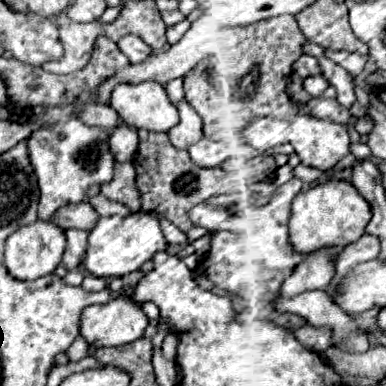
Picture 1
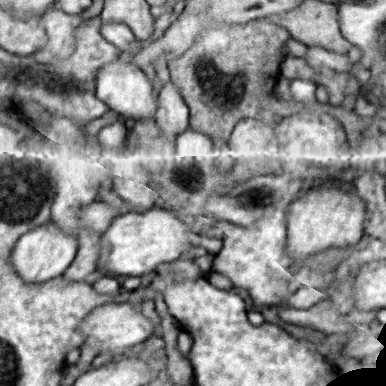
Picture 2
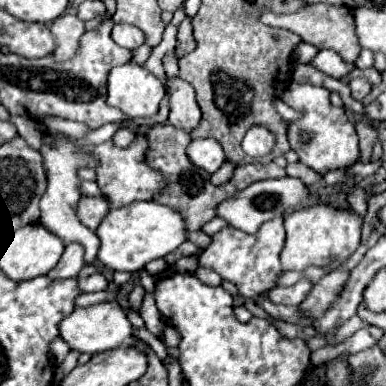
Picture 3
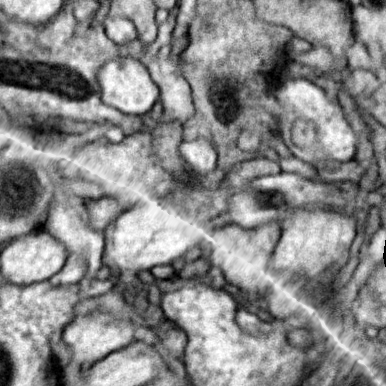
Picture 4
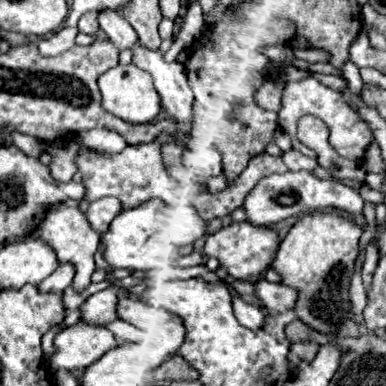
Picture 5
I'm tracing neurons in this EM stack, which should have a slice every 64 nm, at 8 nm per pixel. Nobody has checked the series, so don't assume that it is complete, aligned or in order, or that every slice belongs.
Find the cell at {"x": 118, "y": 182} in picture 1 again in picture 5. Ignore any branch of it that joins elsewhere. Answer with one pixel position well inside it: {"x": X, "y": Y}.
{"x": 138, "y": 174}

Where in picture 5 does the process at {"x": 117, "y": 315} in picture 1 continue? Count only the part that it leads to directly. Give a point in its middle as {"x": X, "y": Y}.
{"x": 80, "y": 346}

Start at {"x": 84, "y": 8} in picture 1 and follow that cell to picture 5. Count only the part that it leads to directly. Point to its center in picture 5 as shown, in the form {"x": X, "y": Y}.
{"x": 89, "y": 23}

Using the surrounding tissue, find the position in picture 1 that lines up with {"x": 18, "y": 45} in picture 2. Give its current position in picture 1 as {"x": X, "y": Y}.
{"x": 30, "y": 54}

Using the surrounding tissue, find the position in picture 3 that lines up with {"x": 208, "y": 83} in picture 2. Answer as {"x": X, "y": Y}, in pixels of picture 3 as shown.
{"x": 220, "y": 87}

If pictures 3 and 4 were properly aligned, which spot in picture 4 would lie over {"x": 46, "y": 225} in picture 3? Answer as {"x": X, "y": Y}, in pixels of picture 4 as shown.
{"x": 51, "y": 228}

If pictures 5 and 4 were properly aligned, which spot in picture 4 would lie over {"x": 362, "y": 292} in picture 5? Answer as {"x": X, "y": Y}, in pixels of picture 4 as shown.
{"x": 356, "y": 294}

